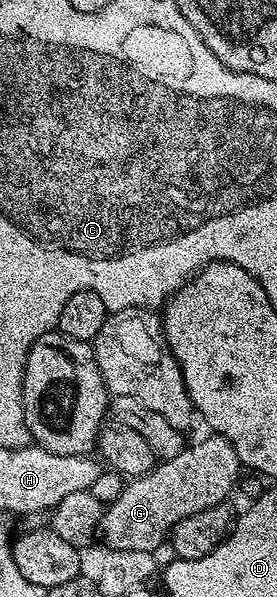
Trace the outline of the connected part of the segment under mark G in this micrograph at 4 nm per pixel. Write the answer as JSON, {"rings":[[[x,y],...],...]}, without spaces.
{"rings":[[[208,434],[209,437],[193,444],[188,444],[174,459],[158,462],[154,469],[145,473],[141,477],[136,477],[124,484],[122,493],[115,501],[108,504],[101,516],[100,534],[104,539],[105,547],[110,550],[123,551],[147,551],[153,553],[157,547],[172,532],[174,526],[178,525],[188,515],[198,514],[208,507],[224,504],[227,495],[232,491],[243,466],[235,452],[235,447],[231,446],[225,436]]]}

